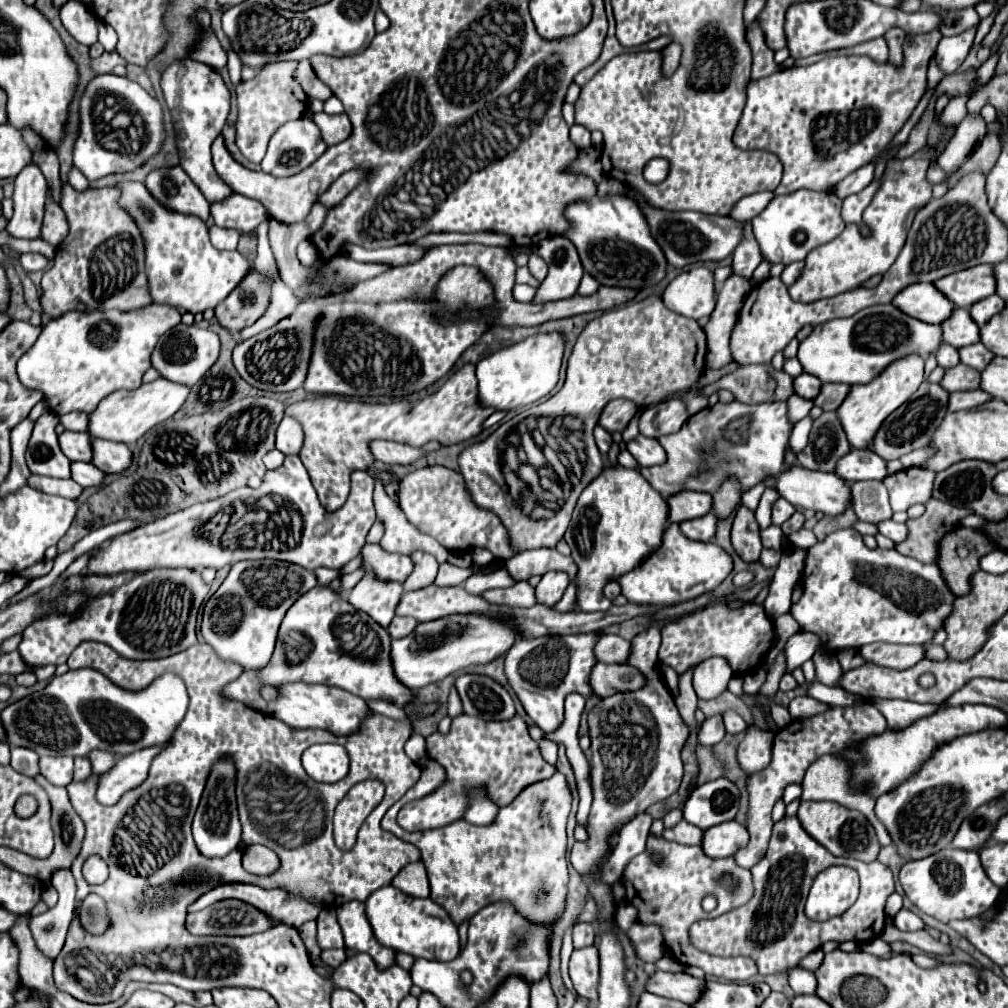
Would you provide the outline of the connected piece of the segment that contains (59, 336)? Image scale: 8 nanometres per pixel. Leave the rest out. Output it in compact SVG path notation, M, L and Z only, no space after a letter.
M151 303L133 311L69 311L45 325L35 345L19 359L19 379L27 387L43 391L51 411L57 415L65 415L71 411L93 413L99 401L109 393L117 389L137 389L141 385L143 373L151 367L151 353L155 349L155 343L167 329L175 327L179 321L179 309L159 303Z

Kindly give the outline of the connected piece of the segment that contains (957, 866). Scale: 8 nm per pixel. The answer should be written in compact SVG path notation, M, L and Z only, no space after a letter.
M951 847L925 859L907 861L899 873L899 881L911 903L941 923L977 917L993 907L1001 895L1001 889L985 875L977 851L959 851Z

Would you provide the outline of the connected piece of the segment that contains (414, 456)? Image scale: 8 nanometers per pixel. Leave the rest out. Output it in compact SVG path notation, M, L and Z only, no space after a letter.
M373 441L371 443L371 451L373 455L387 463L387 465L409 465L419 461L421 457L427 457L431 451L439 449L439 443L427 443L423 447L411 447L405 443L397 443L397 441Z

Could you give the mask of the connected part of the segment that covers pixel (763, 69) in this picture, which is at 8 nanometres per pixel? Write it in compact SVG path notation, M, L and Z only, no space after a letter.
M753 21L751 31L749 31L749 45L751 45L751 53L753 53L753 69L751 69L751 79L763 79L769 77L771 73L775 73L779 69L779 65L773 61L773 51L765 45L763 41L763 33L759 29L759 23Z

